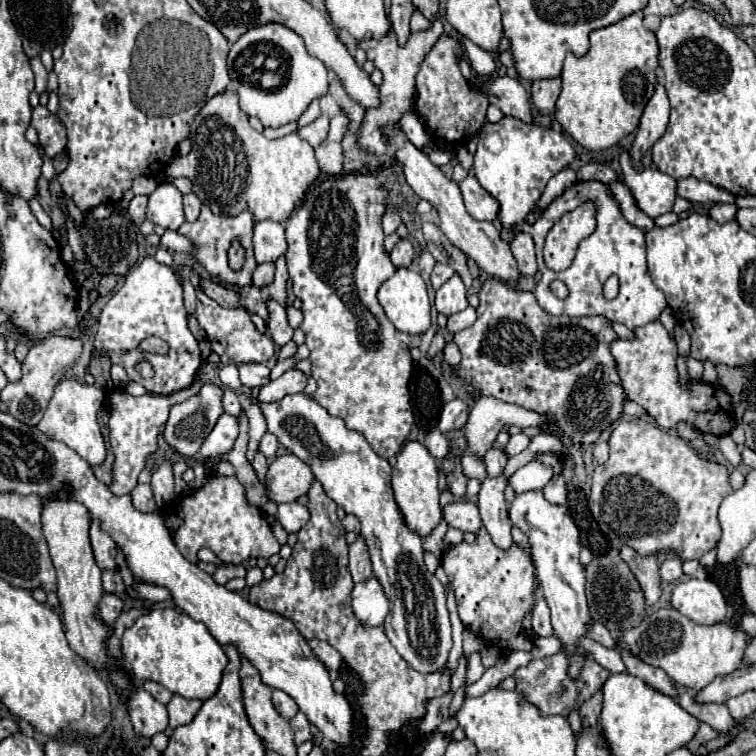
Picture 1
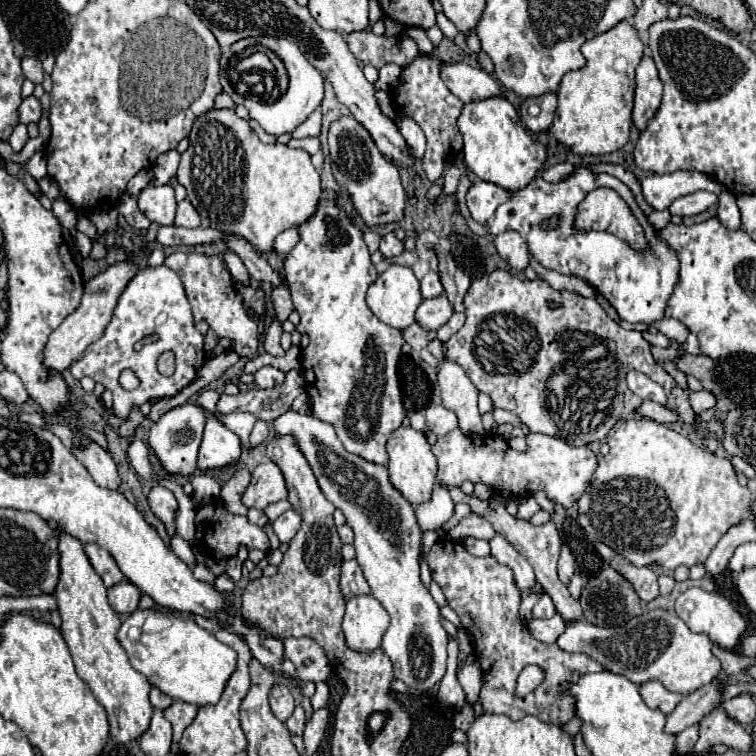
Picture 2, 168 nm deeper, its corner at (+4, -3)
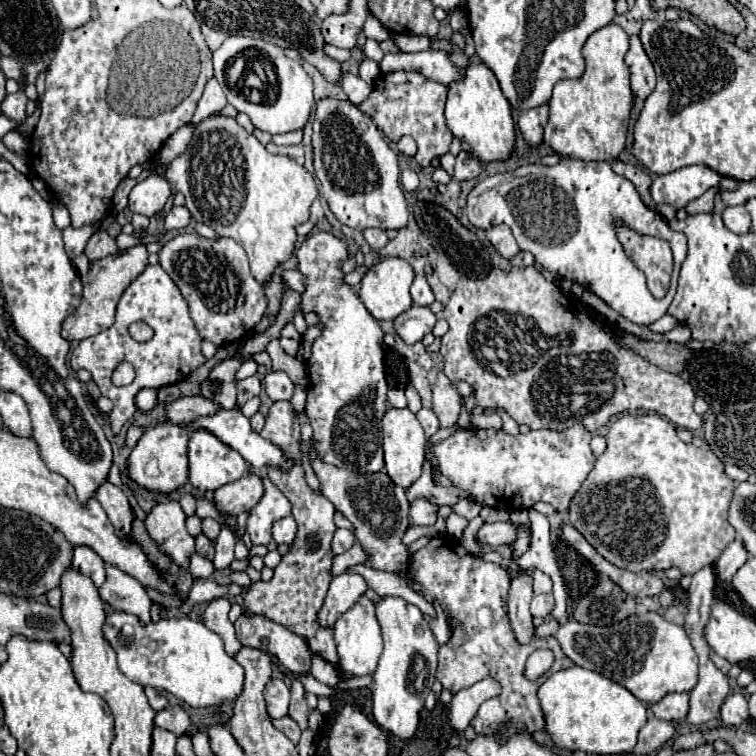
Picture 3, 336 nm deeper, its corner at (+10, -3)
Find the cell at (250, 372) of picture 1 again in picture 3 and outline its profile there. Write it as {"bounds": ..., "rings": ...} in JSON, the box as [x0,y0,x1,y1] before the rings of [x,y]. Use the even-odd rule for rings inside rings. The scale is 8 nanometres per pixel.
{"bounds":[264,372,294,400],"rings":[[[268,372],[264,378],[264,390],[270,400],[290,400],[294,394],[294,384],[284,372]]]}

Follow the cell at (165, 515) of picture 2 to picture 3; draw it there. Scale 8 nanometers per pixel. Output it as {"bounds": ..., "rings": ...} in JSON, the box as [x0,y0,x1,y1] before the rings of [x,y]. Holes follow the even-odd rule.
{"bounds":[144,500,194,570],"rings":[[[170,500],[156,504],[144,524],[160,552],[168,554],[174,564],[188,570],[190,556],[194,554],[194,538],[186,532],[184,520],[186,514],[182,512],[180,504]]]}

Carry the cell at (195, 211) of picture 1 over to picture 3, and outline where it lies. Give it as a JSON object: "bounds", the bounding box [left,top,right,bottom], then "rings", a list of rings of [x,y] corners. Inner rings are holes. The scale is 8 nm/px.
{"bounds":[166,206,190,230],"rings":[[[174,206],[166,216],[166,230],[182,230],[190,224],[190,212],[184,206]]]}

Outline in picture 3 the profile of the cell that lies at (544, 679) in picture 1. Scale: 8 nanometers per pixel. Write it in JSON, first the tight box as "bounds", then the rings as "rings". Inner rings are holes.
{"bounds":[410,538,572,742],"rings":[[[432,538],[424,548],[412,554],[410,562],[414,564],[414,590],[428,602],[436,600],[454,622],[454,626],[450,626],[450,642],[440,646],[438,650],[436,680],[440,680],[442,686],[452,694],[472,686],[486,676],[492,676],[502,686],[502,694],[498,698],[482,702],[478,714],[472,718],[470,724],[476,734],[494,736],[502,726],[508,724],[504,734],[500,736],[500,742],[506,742],[516,732],[532,734],[536,730],[544,730],[546,720],[536,696],[540,684],[524,676],[526,660],[538,648],[552,650],[556,662],[546,672],[548,676],[558,670],[570,668],[572,662],[562,654],[556,638],[532,640],[530,644],[516,642],[506,612],[510,590],[508,572],[498,564],[484,562],[482,558],[472,556],[454,538]]]}

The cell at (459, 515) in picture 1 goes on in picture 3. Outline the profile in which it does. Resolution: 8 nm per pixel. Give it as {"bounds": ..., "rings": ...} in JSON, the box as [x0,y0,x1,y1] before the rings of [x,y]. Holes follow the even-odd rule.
{"bounds":[478,522,516,550],"rings":[[[498,522],[498,524],[482,524],[482,528],[478,530],[478,542],[482,542],[484,546],[492,546],[494,550],[506,544],[514,544],[516,542],[516,526],[510,522]]]}

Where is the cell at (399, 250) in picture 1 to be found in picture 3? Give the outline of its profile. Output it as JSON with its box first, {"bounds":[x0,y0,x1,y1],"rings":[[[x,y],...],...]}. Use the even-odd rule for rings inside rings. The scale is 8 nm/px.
{"bounds":[362,228,388,250],"rings":[[[366,228],[362,234],[364,234],[364,240],[370,244],[372,250],[378,250],[378,248],[386,246],[386,242],[388,242],[386,232],[380,228]]]}

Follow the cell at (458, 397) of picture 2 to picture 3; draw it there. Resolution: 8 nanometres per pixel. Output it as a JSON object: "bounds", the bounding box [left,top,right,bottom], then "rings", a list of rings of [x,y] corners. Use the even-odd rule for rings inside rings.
{"bounds":[432,374,462,428],"rings":[[[444,374],[438,376],[438,382],[434,386],[434,406],[432,406],[432,410],[436,412],[442,428],[452,428],[458,420],[460,410],[462,410],[460,394],[452,388],[452,382]]]}

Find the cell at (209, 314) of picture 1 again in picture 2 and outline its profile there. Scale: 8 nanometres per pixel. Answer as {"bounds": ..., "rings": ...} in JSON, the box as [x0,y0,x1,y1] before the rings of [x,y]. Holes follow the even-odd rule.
{"bounds":[164,252,258,360],"rings":[[[174,252],[164,262],[170,270],[174,270],[186,290],[186,296],[192,306],[192,314],[196,320],[206,320],[208,326],[218,334],[218,338],[232,340],[232,350],[244,358],[250,360],[258,352],[258,326],[252,318],[248,318],[246,308],[240,300],[240,296],[234,292],[234,280],[230,272],[220,264],[218,256],[204,256],[198,252]]]}

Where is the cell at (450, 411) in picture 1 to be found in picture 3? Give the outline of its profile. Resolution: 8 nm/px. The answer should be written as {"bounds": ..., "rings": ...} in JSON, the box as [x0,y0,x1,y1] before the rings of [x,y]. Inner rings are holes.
{"bounds":[418,408,438,436],"rings":[[[422,408],[418,414],[418,420],[420,420],[420,424],[422,424],[422,428],[424,428],[424,432],[426,432],[426,436],[432,436],[434,432],[438,432],[438,418],[436,418],[436,414],[430,410],[430,408]]]}

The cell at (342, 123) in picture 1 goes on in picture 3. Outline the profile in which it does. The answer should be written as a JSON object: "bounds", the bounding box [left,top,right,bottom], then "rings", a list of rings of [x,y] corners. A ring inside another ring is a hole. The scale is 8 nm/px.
{"bounds":[272,130,302,146],"rings":[[[302,130],[296,132],[288,132],[288,134],[278,134],[272,138],[272,142],[276,146],[292,146],[292,144],[300,144],[302,142]]]}

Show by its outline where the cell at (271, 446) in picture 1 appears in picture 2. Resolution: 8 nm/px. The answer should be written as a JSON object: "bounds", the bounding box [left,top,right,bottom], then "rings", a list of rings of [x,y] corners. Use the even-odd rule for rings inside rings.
{"bounds":[250,420,268,446],"rings":[[[258,420],[256,422],[256,426],[254,426],[254,430],[252,430],[252,434],[250,434],[250,444],[252,446],[260,446],[260,444],[264,444],[266,440],[268,440],[268,424],[266,422],[262,422],[262,420]]]}

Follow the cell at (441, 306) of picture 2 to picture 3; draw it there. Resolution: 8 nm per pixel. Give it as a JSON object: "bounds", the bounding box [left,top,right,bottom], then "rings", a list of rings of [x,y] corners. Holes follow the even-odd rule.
{"bounds":[394,306,436,342],"rings":[[[412,306],[402,316],[394,318],[394,332],[406,342],[420,342],[428,332],[432,332],[436,324],[436,316],[426,306]]]}

